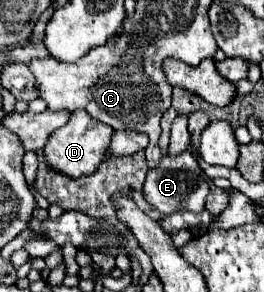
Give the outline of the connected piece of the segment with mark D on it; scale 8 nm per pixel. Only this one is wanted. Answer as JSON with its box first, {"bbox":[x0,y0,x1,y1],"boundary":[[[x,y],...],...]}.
{"bbox":[43,109,113,179],"boundary":[[[77,109],[71,113],[71,119],[65,127],[61,127],[61,129],[53,131],[53,135],[49,135],[49,139],[43,147],[45,161],[49,163],[49,167],[53,167],[53,171],[61,171],[61,175],[69,175],[71,179],[95,173],[99,163],[105,161],[105,149],[109,147],[111,133],[113,133],[111,127],[97,123],[95,119],[89,117],[89,113]]]}

